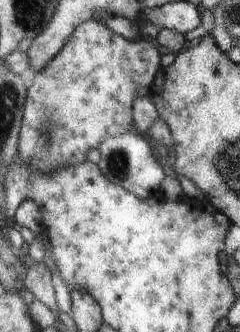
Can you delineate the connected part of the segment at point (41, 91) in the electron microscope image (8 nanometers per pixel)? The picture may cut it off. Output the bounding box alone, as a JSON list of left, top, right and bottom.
[20,20,161,178]

